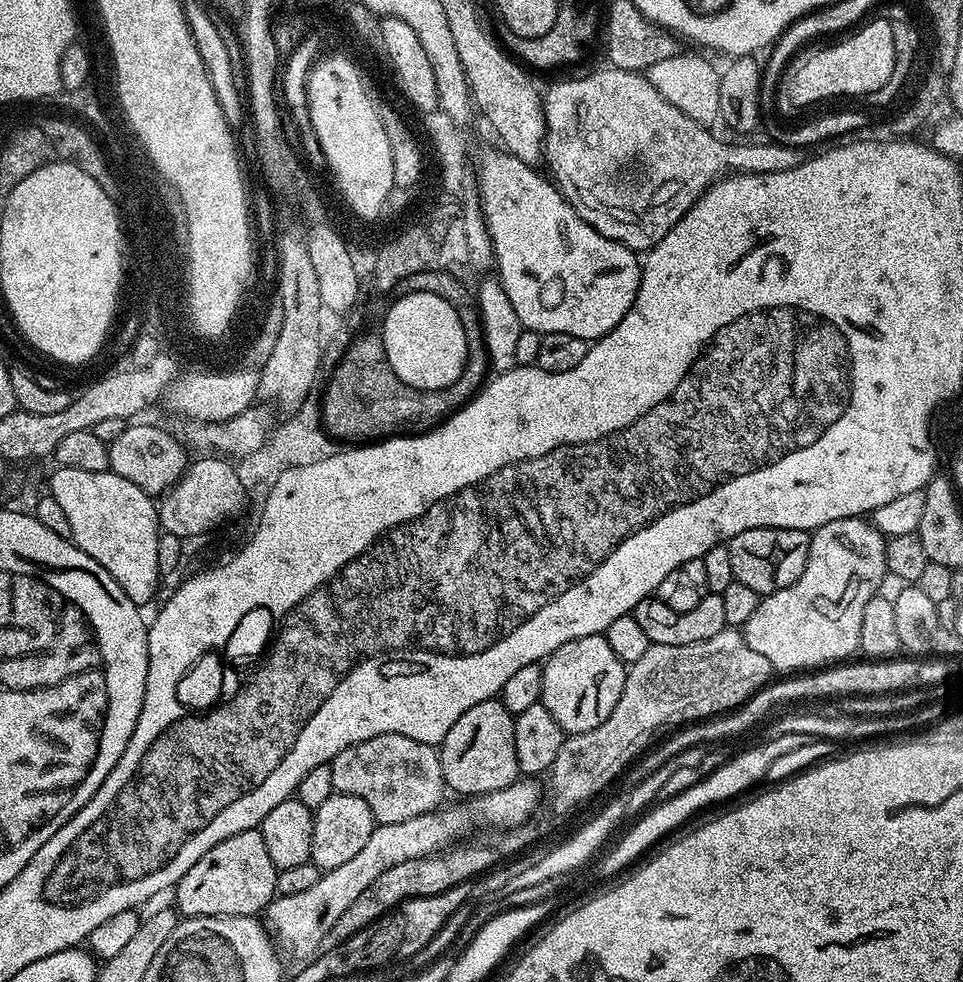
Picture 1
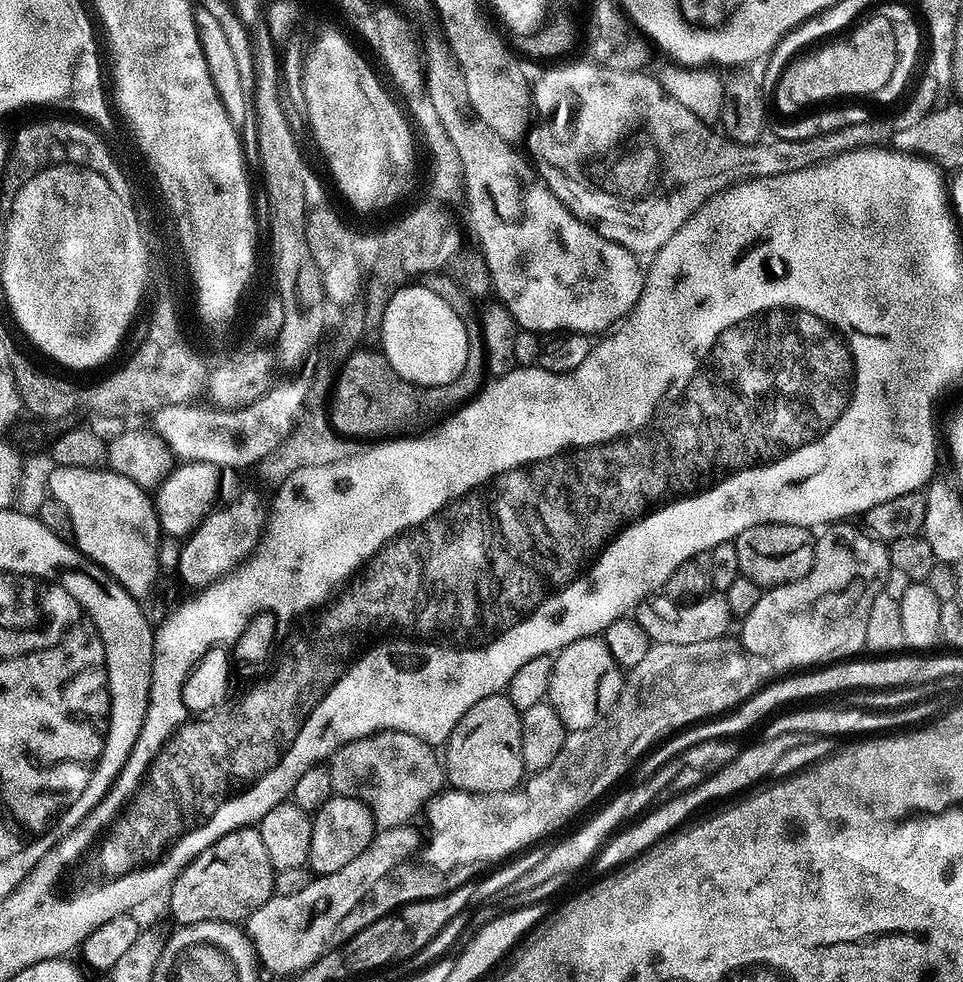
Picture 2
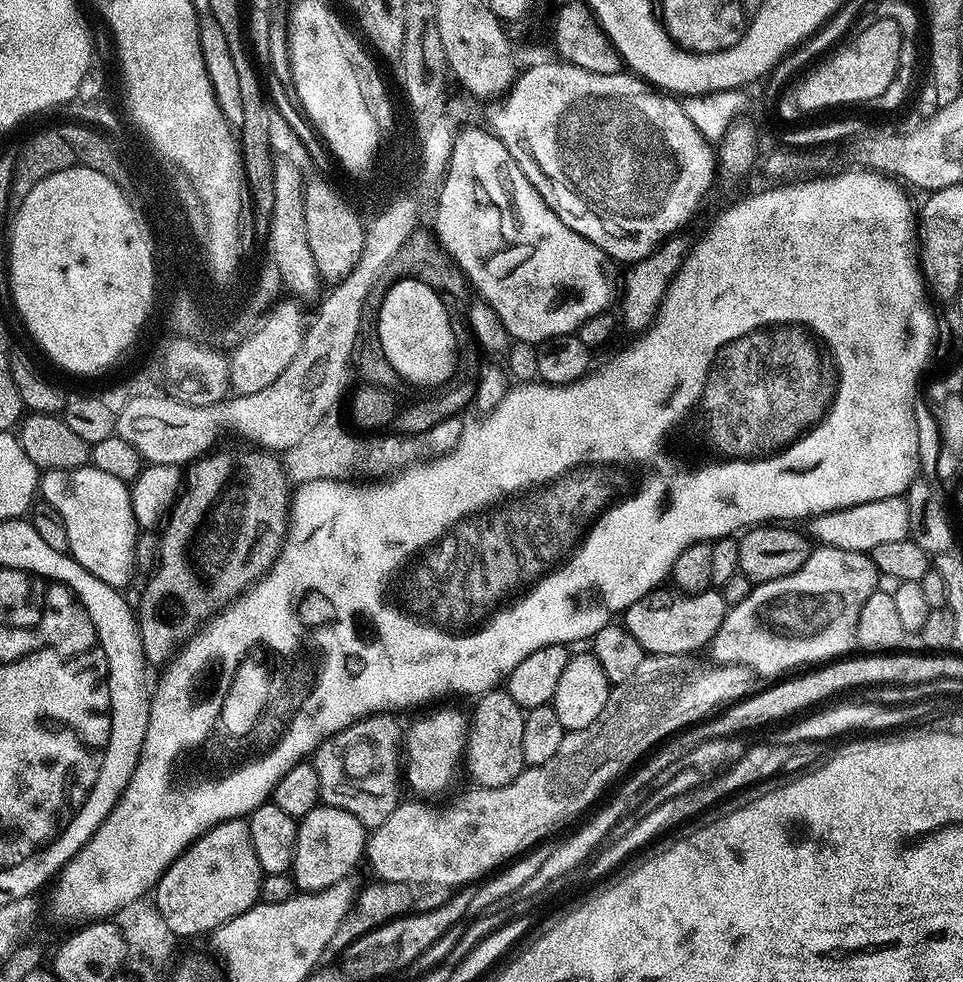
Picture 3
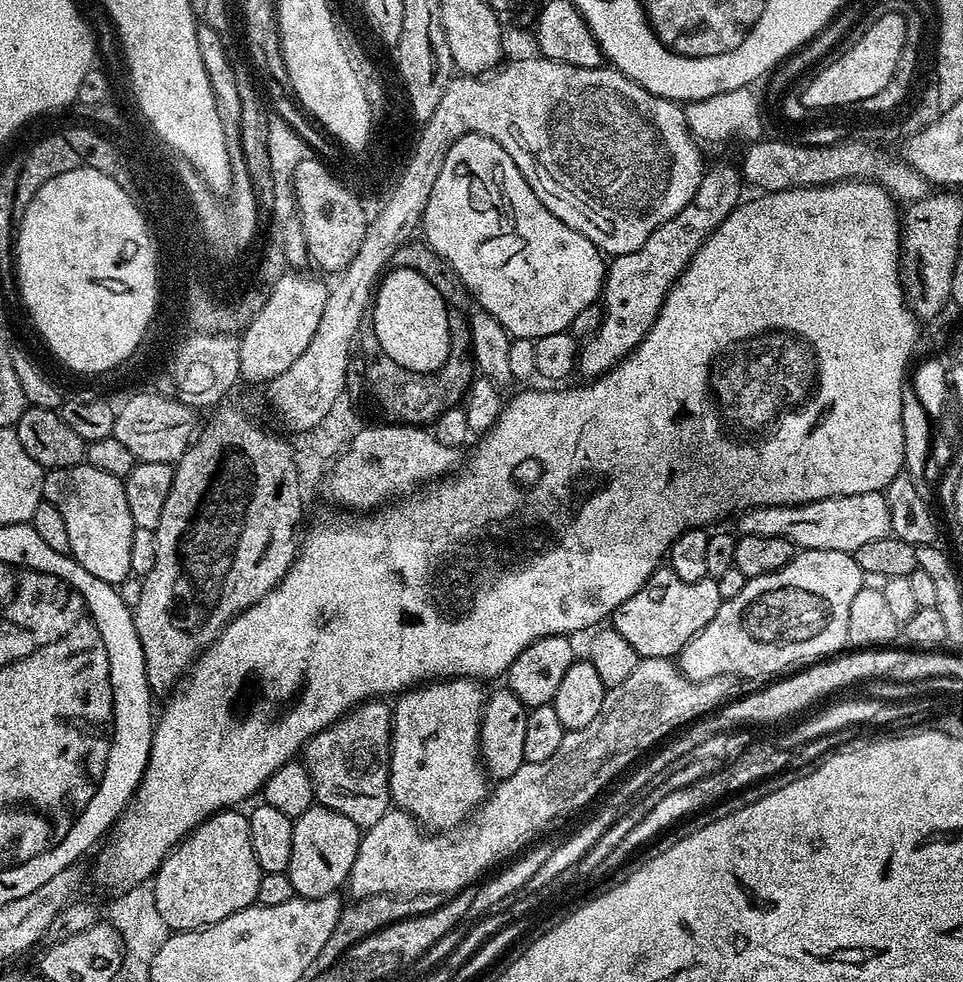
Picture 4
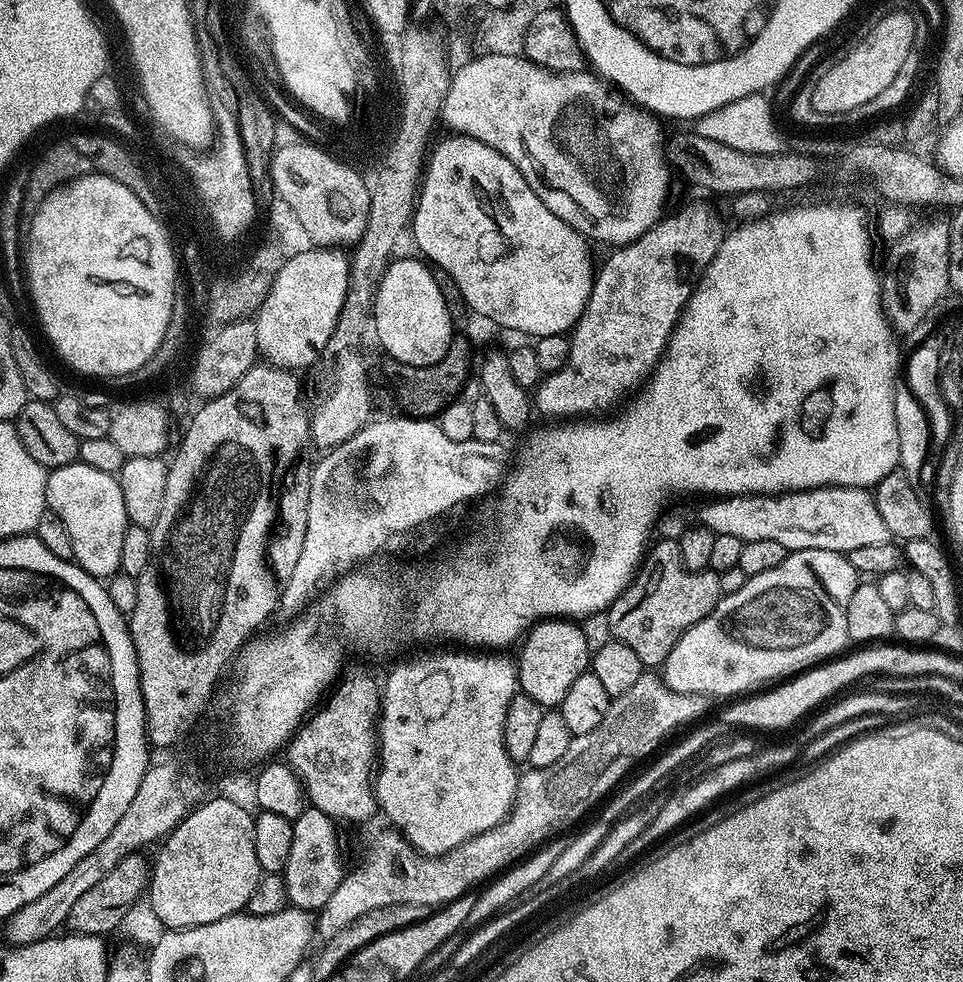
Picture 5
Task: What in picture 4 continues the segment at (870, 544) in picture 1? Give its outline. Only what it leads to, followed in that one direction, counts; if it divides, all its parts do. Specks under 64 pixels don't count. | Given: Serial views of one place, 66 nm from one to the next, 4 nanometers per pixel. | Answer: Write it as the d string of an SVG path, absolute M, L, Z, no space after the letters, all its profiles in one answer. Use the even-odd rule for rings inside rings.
M805 548L797 551L785 568L777 572L771 572L765 576L753 576L748 579L746 586L742 586L739 594L721 603L718 614L714 616L711 622L703 628L698 635L686 645L678 654L678 667L688 680L710 680L713 678L724 678L733 672L736 676L772 676L787 673L797 666L807 665L809 662L819 661L821 658L832 658L845 651L849 643L848 631L850 630L850 608L853 605L854 598L858 592L866 586L866 573L864 567L856 561L855 555L842 550L818 550L817 548Z

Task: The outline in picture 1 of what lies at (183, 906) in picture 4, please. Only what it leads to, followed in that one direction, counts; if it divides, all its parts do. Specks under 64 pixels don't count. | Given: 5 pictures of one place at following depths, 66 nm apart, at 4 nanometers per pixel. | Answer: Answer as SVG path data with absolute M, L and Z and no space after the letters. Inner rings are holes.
M255 828L234 834L218 846L206 850L194 866L175 884L176 901L174 907L181 917L189 916L250 916L259 917L267 909L277 895L276 873L274 862L270 862L270 854L266 850L266 842L262 842L262 834Z

